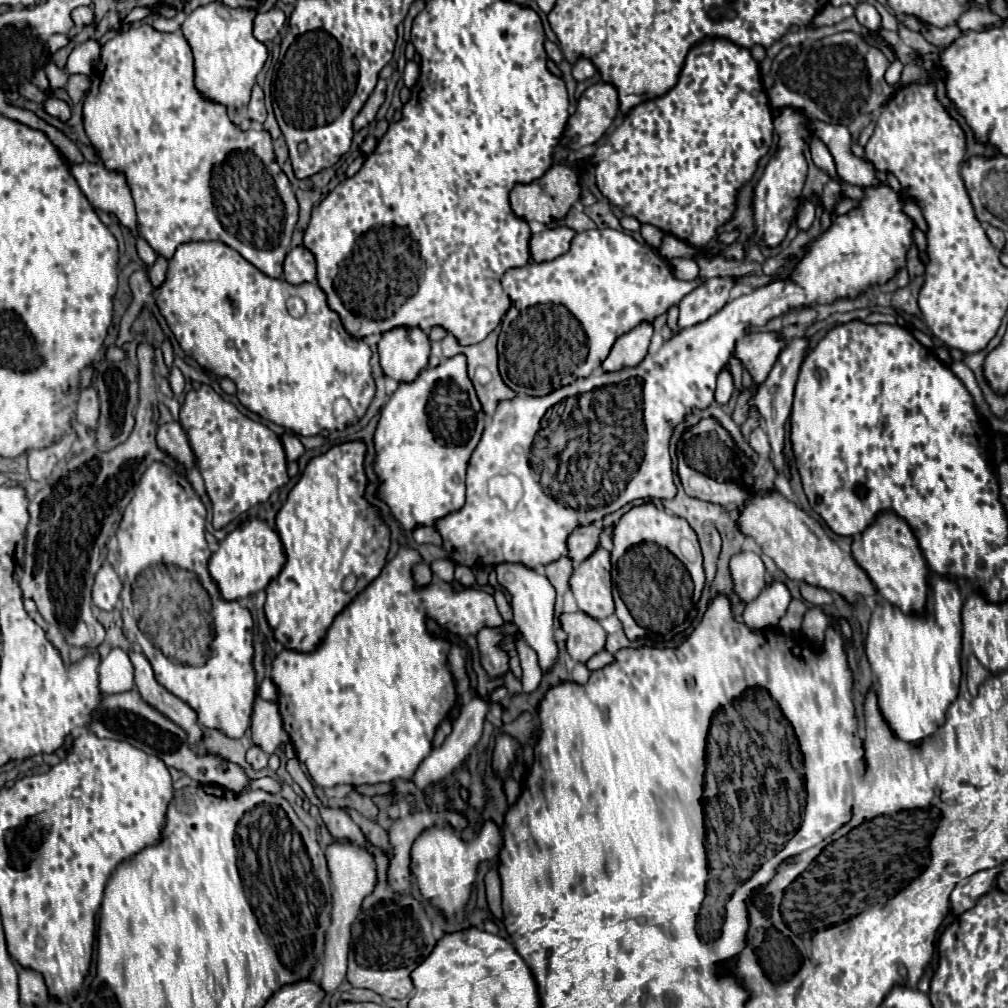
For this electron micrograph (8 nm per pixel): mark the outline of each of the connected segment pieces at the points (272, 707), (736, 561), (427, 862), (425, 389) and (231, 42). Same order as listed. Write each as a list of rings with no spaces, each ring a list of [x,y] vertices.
[[[257,696],[255,700],[251,732],[253,732],[253,744],[261,746],[267,754],[273,754],[279,748],[279,744],[285,744],[289,740],[287,732],[281,726],[277,704],[267,702],[261,696]]]
[[[739,552],[731,558],[731,576],[735,582],[735,592],[747,604],[755,600],[767,586],[765,564],[757,552]]]
[[[493,820],[483,823],[480,834],[471,842],[461,840],[451,826],[431,826],[415,840],[411,850],[411,872],[417,876],[417,886],[425,898],[431,898],[431,904],[443,910],[449,918],[469,900],[471,886],[465,880],[475,880],[477,864],[497,858],[501,848],[499,827]]]
[[[463,354],[443,358],[439,366],[425,368],[413,382],[401,382],[381,410],[381,420],[375,432],[375,472],[381,478],[379,494],[391,506],[393,516],[405,532],[417,524],[433,526],[437,518],[459,510],[465,504],[465,470],[467,462],[483,432],[483,410],[467,376]]]
[[[211,2],[193,10],[181,24],[181,34],[193,50],[195,58],[195,88],[211,102],[223,104],[227,110],[247,106],[255,76],[267,60],[267,48],[253,36],[253,10],[229,8],[221,2]]]

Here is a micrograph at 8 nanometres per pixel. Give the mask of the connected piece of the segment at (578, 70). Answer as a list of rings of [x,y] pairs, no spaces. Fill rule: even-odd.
[[[581,58],[581,60],[573,66],[573,78],[575,78],[577,82],[583,82],[583,80],[591,78],[593,74],[595,74],[595,66],[593,66],[589,60],[585,60],[585,58]]]

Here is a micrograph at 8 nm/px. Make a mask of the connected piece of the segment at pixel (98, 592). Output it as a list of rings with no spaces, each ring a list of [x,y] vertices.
[[[105,562],[95,576],[93,604],[103,610],[113,610],[119,600],[119,594],[121,594],[121,580],[115,568],[109,562]]]

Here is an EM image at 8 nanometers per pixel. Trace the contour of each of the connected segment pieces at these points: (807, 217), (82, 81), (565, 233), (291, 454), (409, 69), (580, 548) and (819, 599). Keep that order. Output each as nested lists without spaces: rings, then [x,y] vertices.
[[[805,200],[797,212],[797,226],[801,230],[807,230],[813,220],[815,220],[815,206],[813,206],[813,202]]]
[[[73,74],[73,76],[69,76],[65,90],[67,90],[71,102],[79,102],[89,92],[89,86],[91,86],[89,76],[85,76],[85,74]]]
[[[567,226],[545,228],[543,232],[533,234],[529,240],[531,258],[535,262],[545,262],[545,260],[553,260],[553,258],[565,254],[573,236],[575,236],[575,232]]]
[[[283,434],[281,442],[283,442],[283,450],[285,450],[287,460],[297,460],[303,454],[303,450],[305,450],[301,440],[295,434]]]
[[[407,61],[403,72],[403,82],[409,89],[412,88],[418,80],[420,74],[419,66],[414,61]]]
[[[593,524],[579,526],[567,538],[567,556],[575,564],[579,564],[579,562],[583,562],[585,558],[589,558],[595,552],[597,544],[599,544],[599,530]]]
[[[803,582],[803,586],[801,586],[801,596],[805,602],[809,602],[813,606],[823,606],[823,604],[833,602],[831,592],[827,592],[825,588],[819,588],[819,586],[811,586],[807,582]]]

